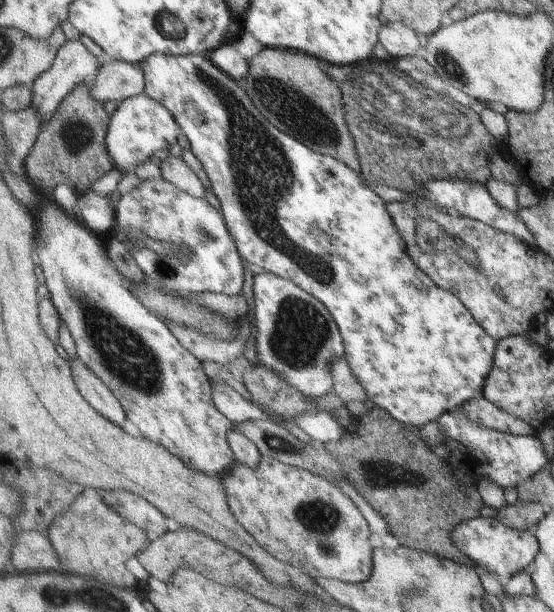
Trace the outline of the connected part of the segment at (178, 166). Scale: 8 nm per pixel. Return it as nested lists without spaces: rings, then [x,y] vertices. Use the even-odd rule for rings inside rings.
[[[171,157],[162,164],[162,176],[167,178],[178,187],[190,192],[201,198],[207,196],[205,184],[203,180],[193,173],[193,168],[185,162],[185,160],[178,157]]]

